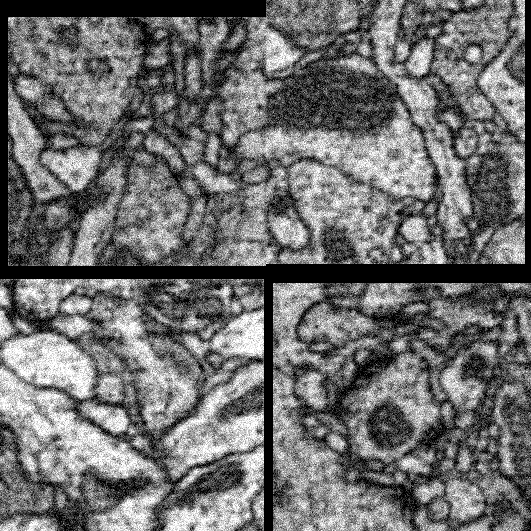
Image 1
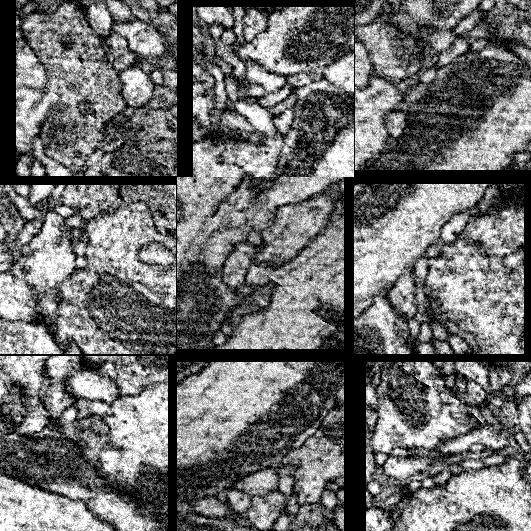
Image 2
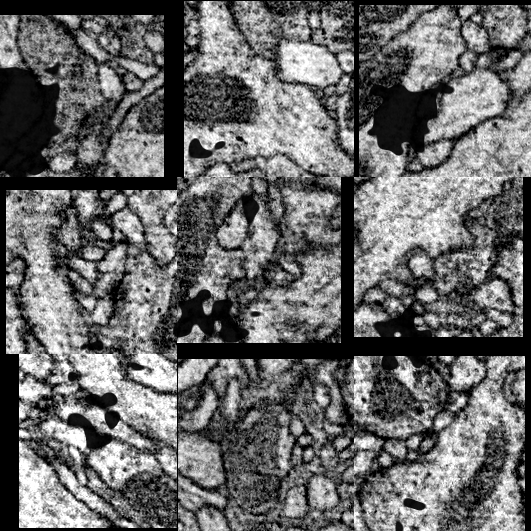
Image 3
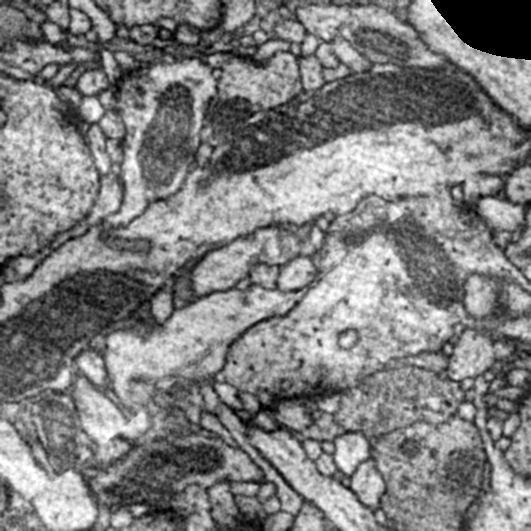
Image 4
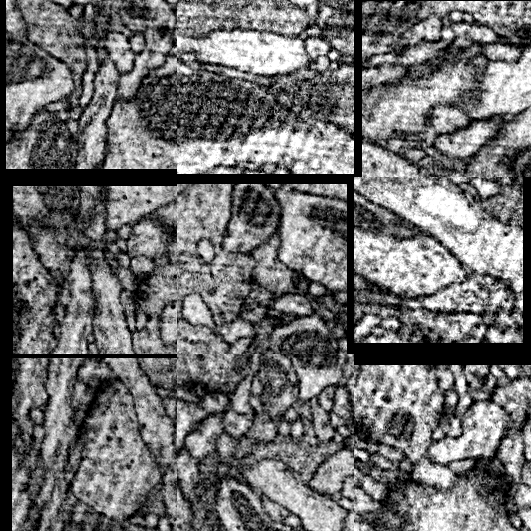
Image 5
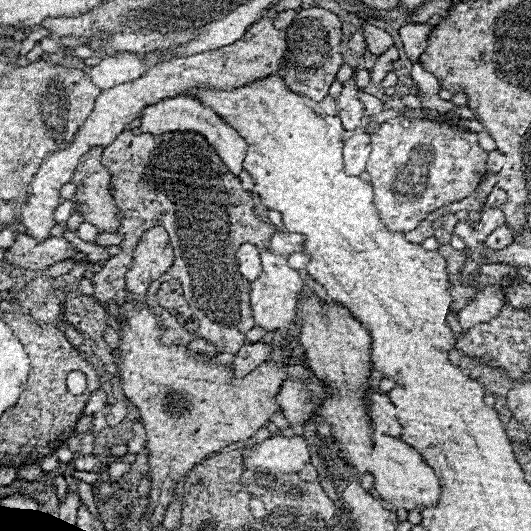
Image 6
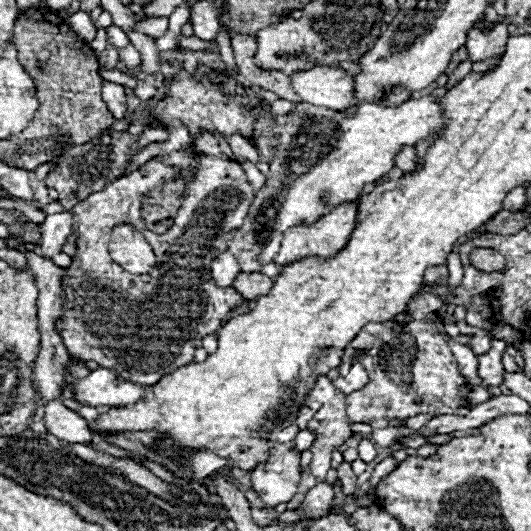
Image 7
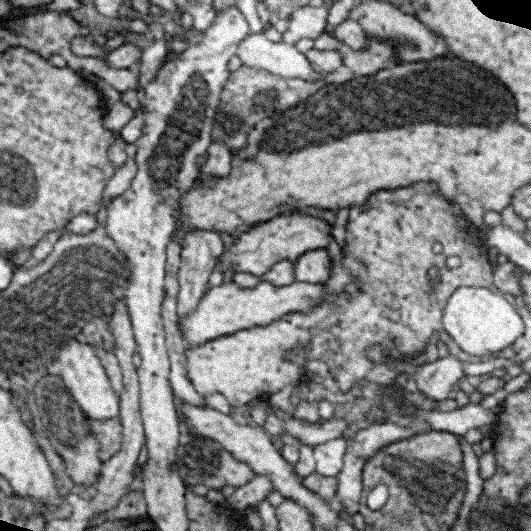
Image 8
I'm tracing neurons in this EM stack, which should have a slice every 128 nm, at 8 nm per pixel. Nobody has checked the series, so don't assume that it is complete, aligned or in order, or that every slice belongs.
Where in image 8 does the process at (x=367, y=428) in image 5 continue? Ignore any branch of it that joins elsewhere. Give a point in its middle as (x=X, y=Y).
(x=181, y=101)

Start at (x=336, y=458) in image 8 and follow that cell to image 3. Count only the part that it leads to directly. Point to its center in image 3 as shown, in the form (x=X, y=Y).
(x=112, y=85)

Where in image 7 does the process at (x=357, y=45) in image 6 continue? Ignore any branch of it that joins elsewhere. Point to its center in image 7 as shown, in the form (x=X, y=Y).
(x=332, y=426)

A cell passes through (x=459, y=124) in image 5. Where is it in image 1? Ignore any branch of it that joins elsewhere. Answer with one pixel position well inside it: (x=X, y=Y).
(x=109, y=389)

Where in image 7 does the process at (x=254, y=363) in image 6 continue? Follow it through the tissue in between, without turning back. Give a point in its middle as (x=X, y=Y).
(x=242, y=149)

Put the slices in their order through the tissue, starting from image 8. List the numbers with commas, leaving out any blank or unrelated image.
8, 4, 2, 7, 6, 3, 1, 5

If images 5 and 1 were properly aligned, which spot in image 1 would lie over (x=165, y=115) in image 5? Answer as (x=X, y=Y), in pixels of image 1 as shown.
(x=378, y=118)

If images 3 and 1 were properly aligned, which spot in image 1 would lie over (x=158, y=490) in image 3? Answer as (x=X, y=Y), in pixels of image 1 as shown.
(x=117, y=248)

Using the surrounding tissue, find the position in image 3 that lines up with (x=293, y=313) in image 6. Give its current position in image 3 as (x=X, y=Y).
(x=286, y=199)

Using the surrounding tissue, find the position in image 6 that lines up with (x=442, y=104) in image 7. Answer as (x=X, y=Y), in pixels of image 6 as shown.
(x=403, y=489)

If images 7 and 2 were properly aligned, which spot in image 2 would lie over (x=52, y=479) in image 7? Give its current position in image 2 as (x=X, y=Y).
(x=70, y=478)

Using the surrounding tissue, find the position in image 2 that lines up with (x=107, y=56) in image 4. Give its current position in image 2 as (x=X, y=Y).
(x=493, y=447)

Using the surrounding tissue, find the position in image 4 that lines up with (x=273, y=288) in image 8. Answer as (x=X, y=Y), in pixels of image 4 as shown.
(x=265, y=294)

